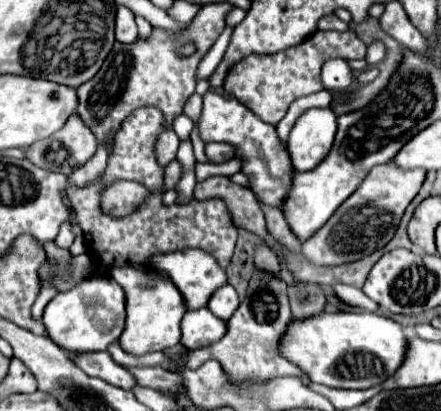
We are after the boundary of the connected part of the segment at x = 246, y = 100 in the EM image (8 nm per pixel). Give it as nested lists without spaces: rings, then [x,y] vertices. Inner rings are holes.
[[[317,31],[315,35],[311,35],[307,41],[273,53],[273,55],[249,55],[245,59],[241,59],[239,63],[235,63],[223,83],[223,89],[233,95],[235,99],[239,99],[239,103],[243,103],[247,109],[251,109],[255,115],[259,115],[265,123],[277,125],[289,105],[293,103],[293,99],[303,97],[303,95],[311,95],[319,89],[323,89],[319,73],[321,73],[321,65],[327,59],[333,57],[343,57],[347,61],[351,59],[365,59],[367,55],[367,45],[359,39],[359,35],[355,31]]]

